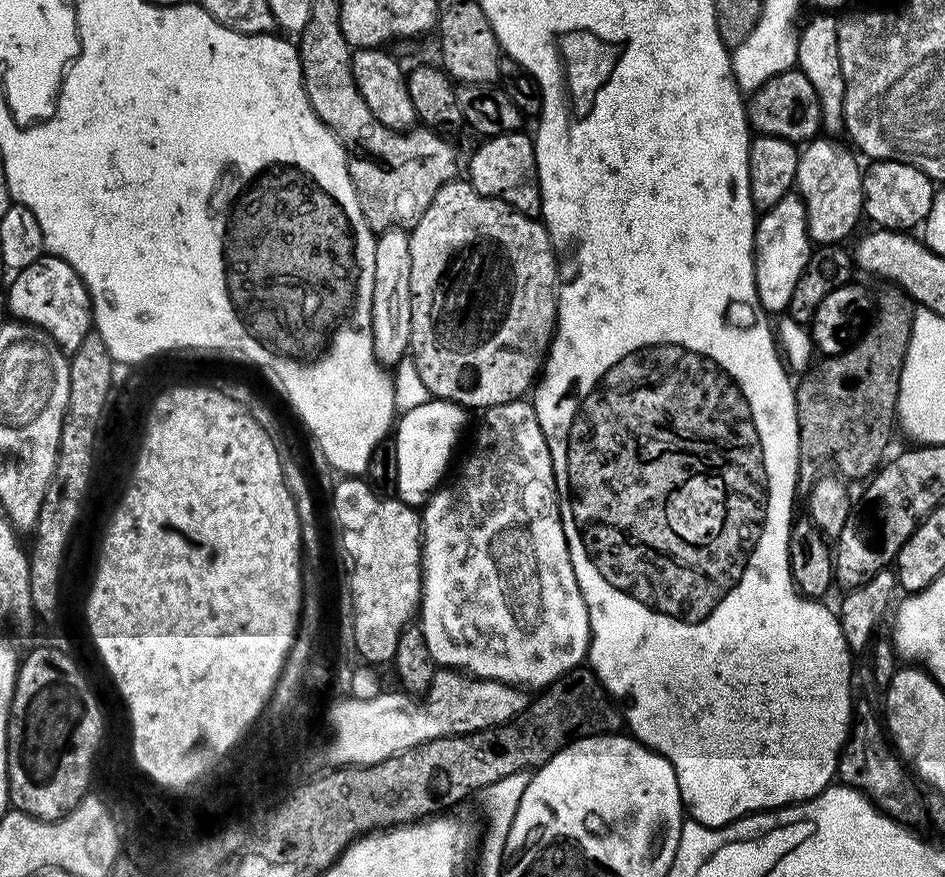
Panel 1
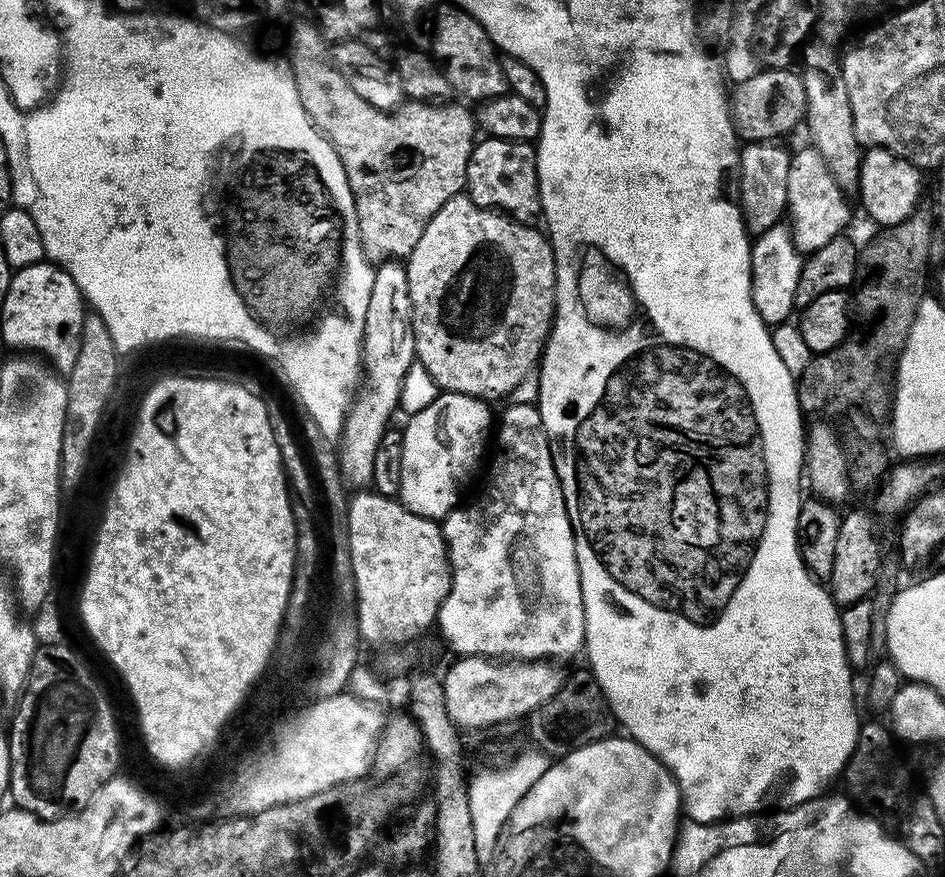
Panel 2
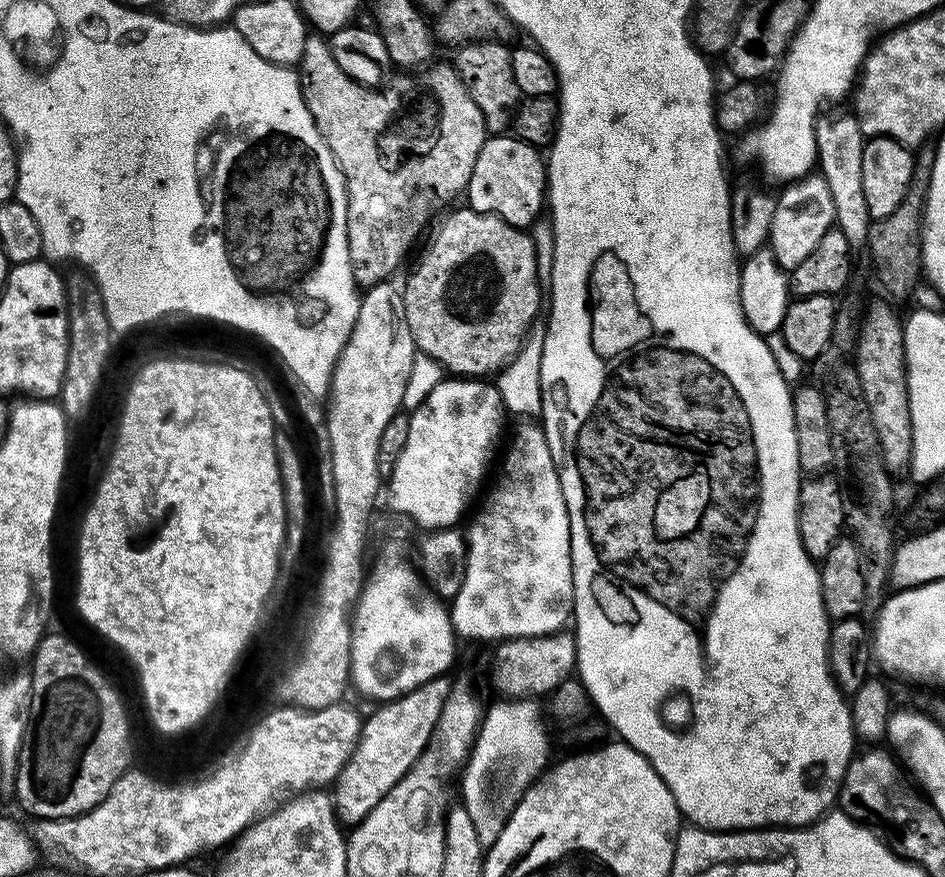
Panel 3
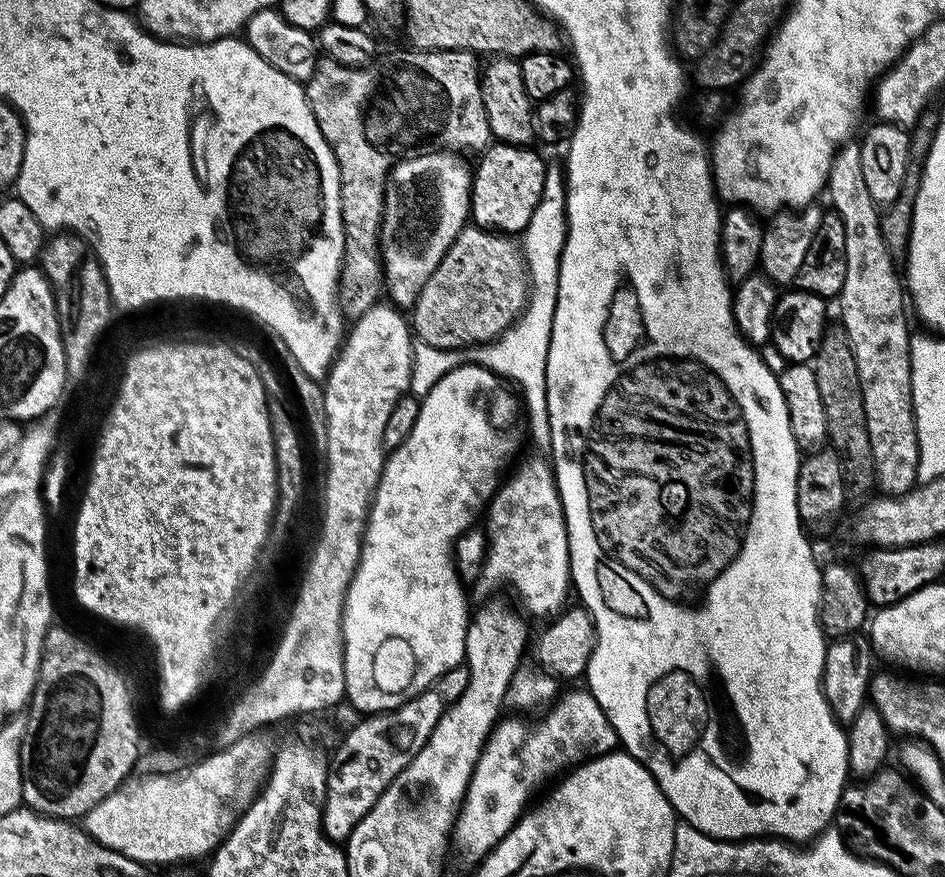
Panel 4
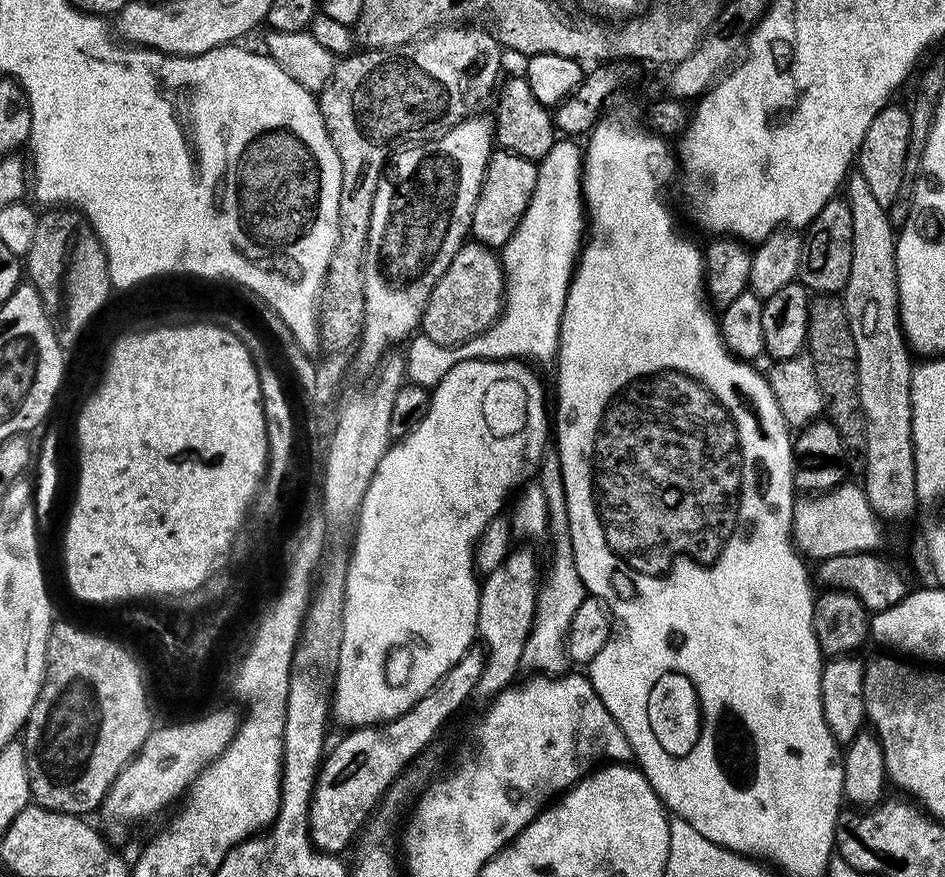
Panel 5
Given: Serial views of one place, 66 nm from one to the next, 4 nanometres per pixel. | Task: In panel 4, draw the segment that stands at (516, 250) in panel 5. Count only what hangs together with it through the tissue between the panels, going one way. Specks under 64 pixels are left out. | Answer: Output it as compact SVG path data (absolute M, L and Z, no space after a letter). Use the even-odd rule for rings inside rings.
M547 173L544 178L542 198L524 229L520 242L529 273L529 298L521 316L495 340L468 345L463 349L432 347L418 340L412 347L411 386L409 391L418 398L437 384L450 370L462 365L479 364L497 376L518 384L526 428L541 457L552 455L549 408L546 406L545 370L549 356L549 342L553 334L554 310L557 306L560 256L567 232L567 193L563 175Z

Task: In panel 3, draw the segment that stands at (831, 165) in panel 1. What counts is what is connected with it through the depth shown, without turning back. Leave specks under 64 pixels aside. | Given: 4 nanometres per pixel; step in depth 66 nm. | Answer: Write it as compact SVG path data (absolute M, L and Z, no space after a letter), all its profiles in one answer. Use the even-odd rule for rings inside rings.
M809 174L803 180L789 183L785 188L788 189L776 196L776 209L770 222L768 244L780 267L791 270L806 258L810 258L814 246L818 246L818 241L822 239L822 234L834 227L836 215L834 198L830 198L830 190L823 176Z

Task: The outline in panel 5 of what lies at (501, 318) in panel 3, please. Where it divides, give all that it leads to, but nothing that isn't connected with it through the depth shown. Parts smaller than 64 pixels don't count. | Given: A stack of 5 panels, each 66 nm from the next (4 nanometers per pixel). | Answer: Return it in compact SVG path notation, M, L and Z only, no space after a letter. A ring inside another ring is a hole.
M466 242L450 262L446 274L442 274L432 288L424 305L424 315L420 317L419 331L438 344L464 344L496 323L504 300L504 271L497 253L482 244Z

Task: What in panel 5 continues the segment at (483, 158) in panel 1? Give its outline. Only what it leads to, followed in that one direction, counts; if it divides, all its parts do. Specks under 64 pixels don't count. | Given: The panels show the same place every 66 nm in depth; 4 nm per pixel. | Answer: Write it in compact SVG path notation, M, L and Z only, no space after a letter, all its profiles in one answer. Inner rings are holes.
M493 151L472 215L471 239L486 248L500 250L514 235L534 194L537 165L513 152Z

